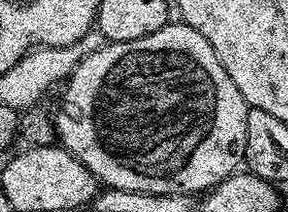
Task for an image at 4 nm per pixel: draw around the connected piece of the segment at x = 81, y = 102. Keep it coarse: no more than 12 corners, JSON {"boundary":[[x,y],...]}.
{"boundary":[[182,23],[104,43],[55,136],[109,189],[202,194],[246,99]]}

